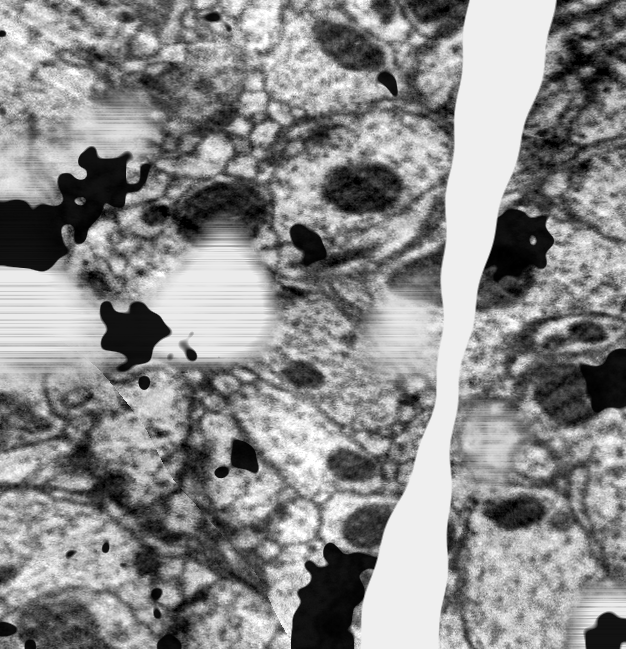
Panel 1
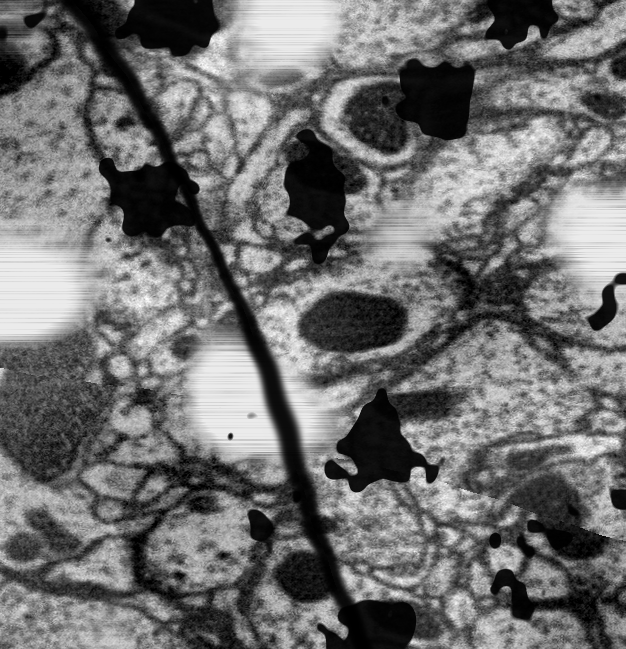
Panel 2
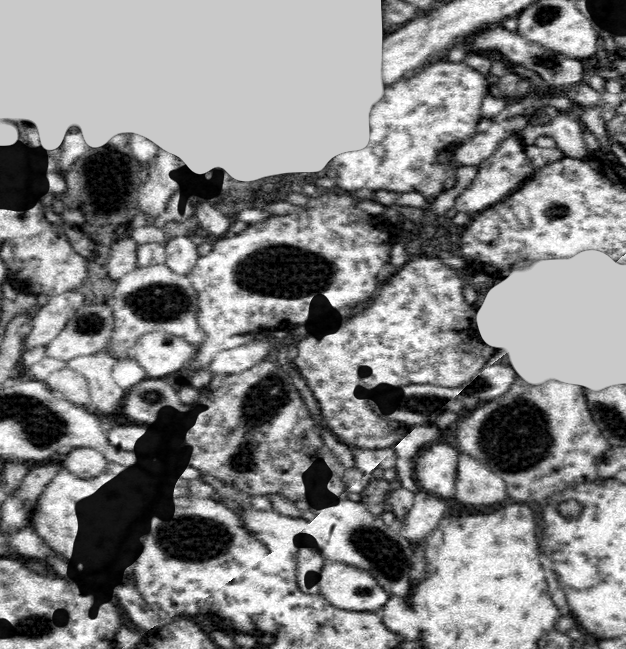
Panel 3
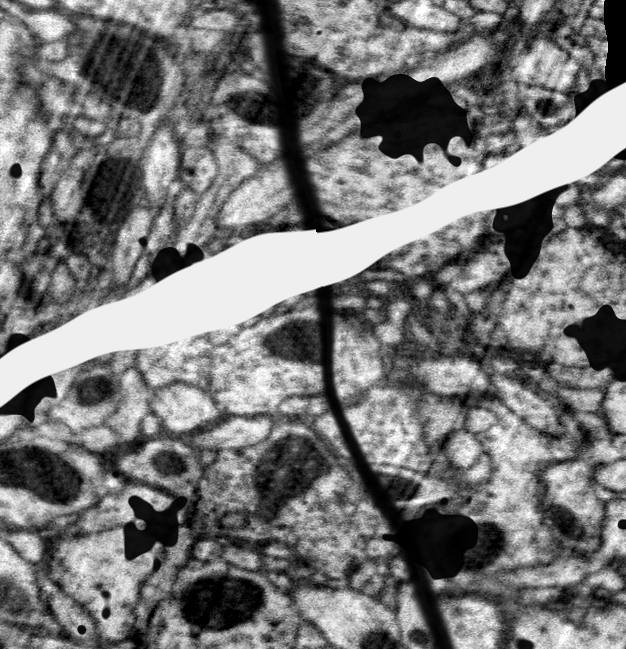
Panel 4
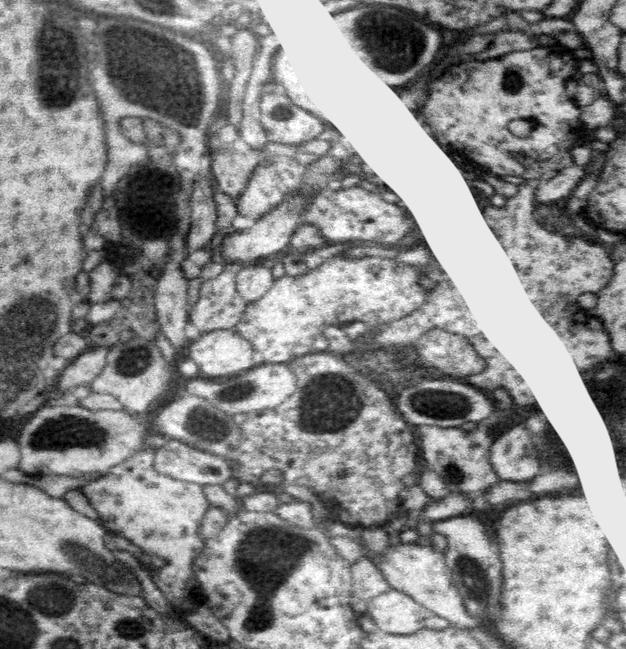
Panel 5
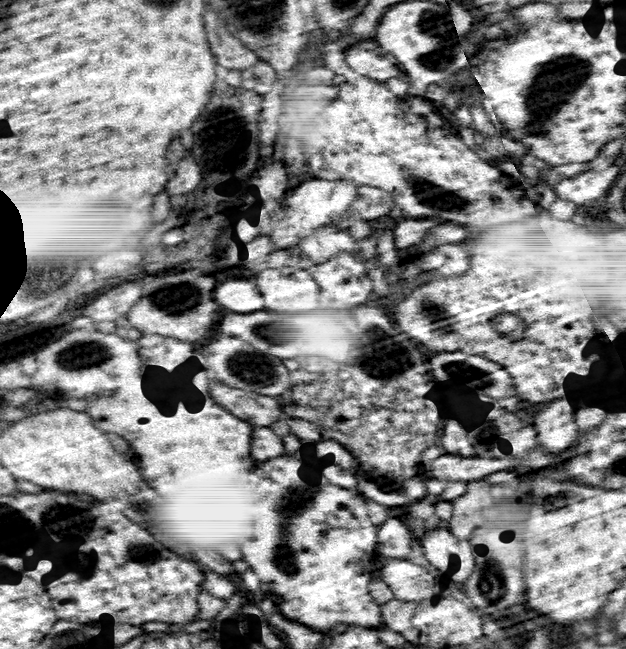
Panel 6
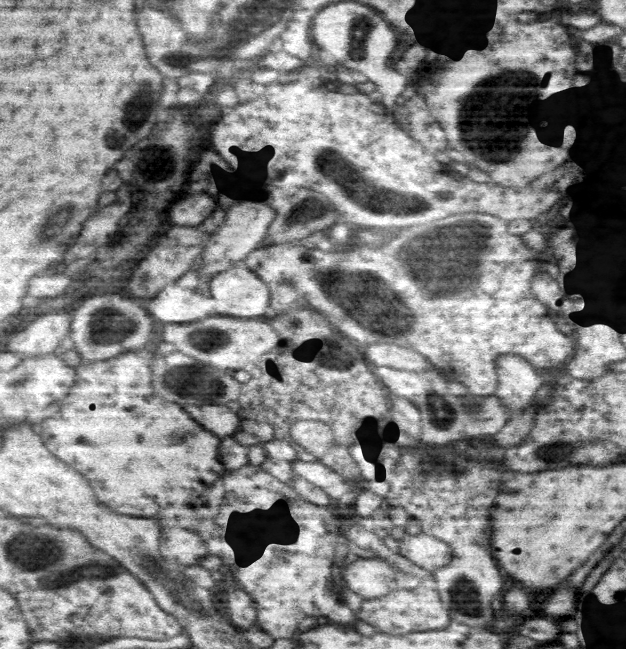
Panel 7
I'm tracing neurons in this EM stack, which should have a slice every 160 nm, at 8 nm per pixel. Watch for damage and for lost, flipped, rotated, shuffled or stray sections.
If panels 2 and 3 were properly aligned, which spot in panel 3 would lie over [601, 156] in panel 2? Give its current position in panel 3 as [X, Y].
[524, 105]

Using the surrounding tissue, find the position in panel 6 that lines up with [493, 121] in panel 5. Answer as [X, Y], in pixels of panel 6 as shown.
[535, 103]

